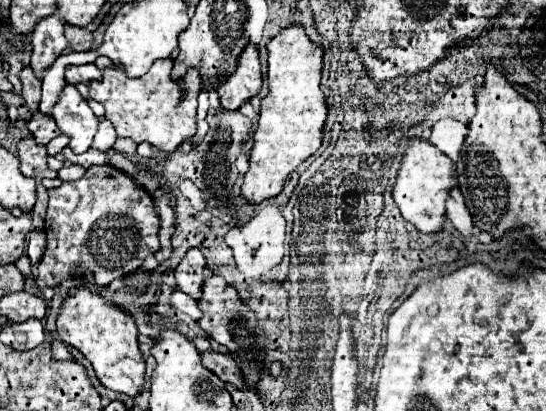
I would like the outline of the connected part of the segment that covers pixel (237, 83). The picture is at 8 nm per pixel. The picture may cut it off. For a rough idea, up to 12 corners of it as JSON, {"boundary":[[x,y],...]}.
{"boundary":[[246,43],[236,69],[218,83],[222,107],[234,111],[262,85],[258,49]]}

